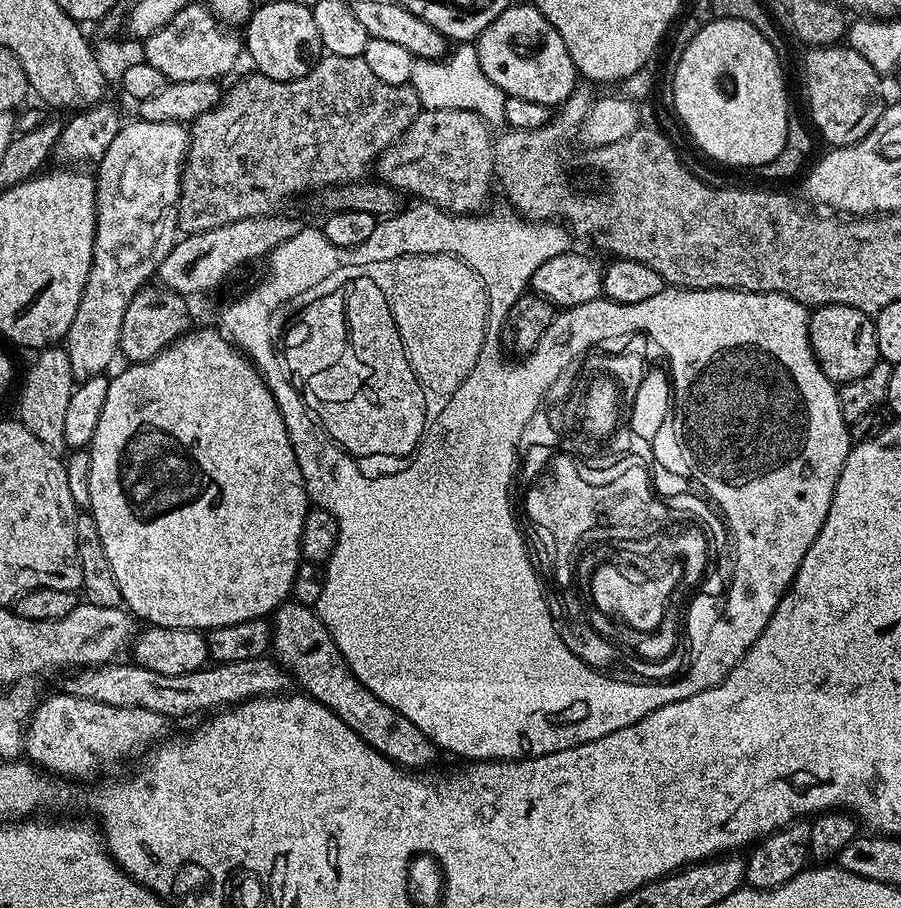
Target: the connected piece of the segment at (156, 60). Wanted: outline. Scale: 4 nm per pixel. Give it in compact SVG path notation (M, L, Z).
M189 2L182 10L178 10L178 14L174 14L174 18L170 18L170 22L166 22L166 26L162 26L154 34L150 34L143 41L144 56L143 63L154 66L158 70L162 70L162 74L170 82L202 82L203 80L219 81L220 76L224 76L236 64L236 59L242 56L242 40L239 35L236 36L235 31L229 30L225 25L217 20L216 15L208 9L207 3Z

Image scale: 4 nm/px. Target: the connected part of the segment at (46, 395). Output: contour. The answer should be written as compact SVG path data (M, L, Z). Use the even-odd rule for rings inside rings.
M49 346L39 349L35 356L36 361L29 366L28 373L24 376L24 385L20 388L20 416L18 415L18 420L19 423L26 426L26 430L30 430L30 434L34 434L34 438L38 438L38 442L42 442L42 446L60 454L66 448L66 406L70 402L70 394L74 387L68 349L64 346Z

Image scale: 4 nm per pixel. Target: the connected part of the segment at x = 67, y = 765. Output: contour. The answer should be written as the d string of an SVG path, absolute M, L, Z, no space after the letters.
M63 690L57 696L48 696L32 712L32 721L26 724L26 756L31 763L49 770L60 778L72 776L96 776L107 764L116 764L119 760L128 760L147 753L157 742L169 735L169 717L154 714L141 708L123 708L110 706L102 702L87 700L81 696L72 696Z

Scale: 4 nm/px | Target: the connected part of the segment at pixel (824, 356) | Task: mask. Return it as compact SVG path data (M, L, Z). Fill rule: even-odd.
M824 302L819 305L817 312L813 311L808 317L808 337L810 338L810 346L816 355L818 366L822 370L822 374L826 374L826 378L830 378L832 383L839 386L846 382L854 382L854 378L862 378L862 374L867 374L877 362L880 361L880 351L878 350L878 338L876 337L876 322L869 313L862 310L854 310L854 306L842 306L838 302Z

